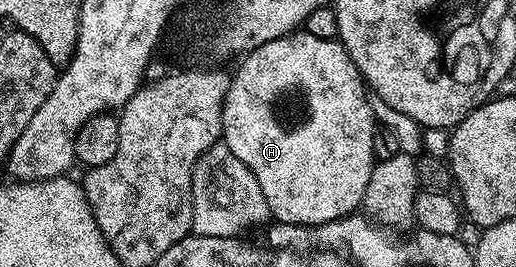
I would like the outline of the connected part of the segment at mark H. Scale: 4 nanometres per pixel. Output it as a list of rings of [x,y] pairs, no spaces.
[[[297,30],[287,36],[278,38],[274,42],[266,42],[262,46],[258,46],[241,60],[244,61],[237,66],[236,73],[234,71],[231,73],[228,93],[224,99],[224,109],[220,119],[222,143],[231,150],[234,158],[238,158],[238,162],[247,166],[250,174],[254,174],[258,186],[262,186],[262,198],[266,198],[269,217],[281,224],[315,226],[328,224],[331,220],[340,220],[343,216],[353,215],[364,203],[366,182],[370,182],[372,167],[377,162],[374,154],[374,138],[378,131],[378,121],[376,115],[372,112],[372,100],[366,91],[364,77],[354,66],[350,54],[344,49],[343,44],[340,43],[339,39],[314,38],[314,34]]]

